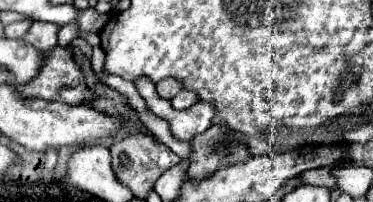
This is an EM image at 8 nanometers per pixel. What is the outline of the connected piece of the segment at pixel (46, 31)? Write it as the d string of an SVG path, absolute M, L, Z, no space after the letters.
M34 21L20 41L32 43L40 51L48 51L48 49L58 45L58 31L60 31L60 27L56 23Z

